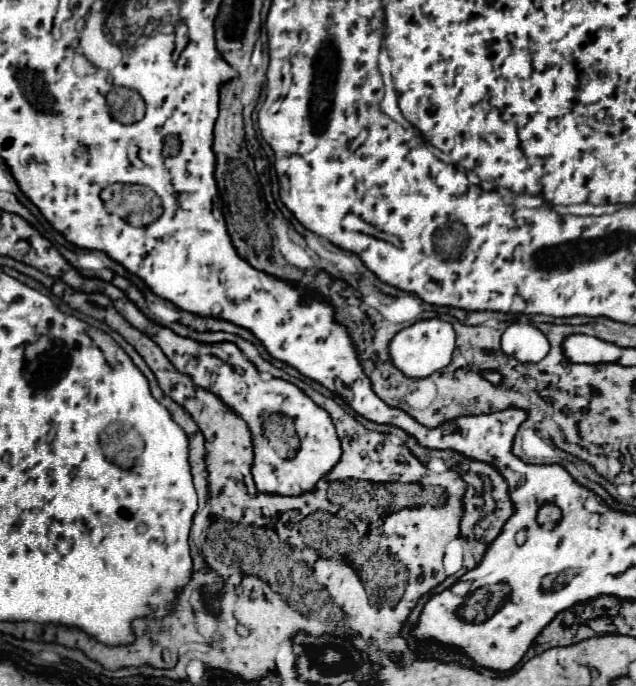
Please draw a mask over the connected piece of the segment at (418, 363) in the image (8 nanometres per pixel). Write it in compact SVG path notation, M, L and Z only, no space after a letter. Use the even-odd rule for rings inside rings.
M432 318L420 320L400 332L392 339L389 345L391 361L404 375L409 378L423 378L432 372L444 368L454 352L454 328L450 322Z

